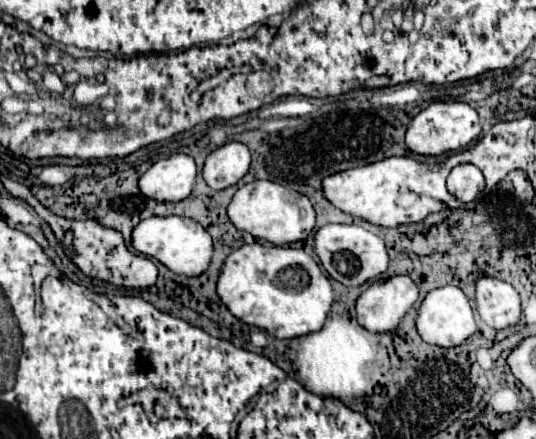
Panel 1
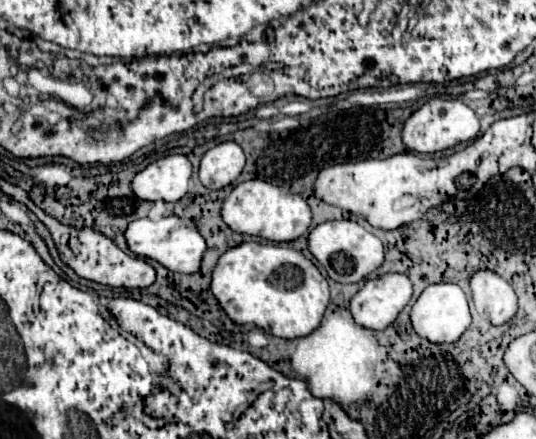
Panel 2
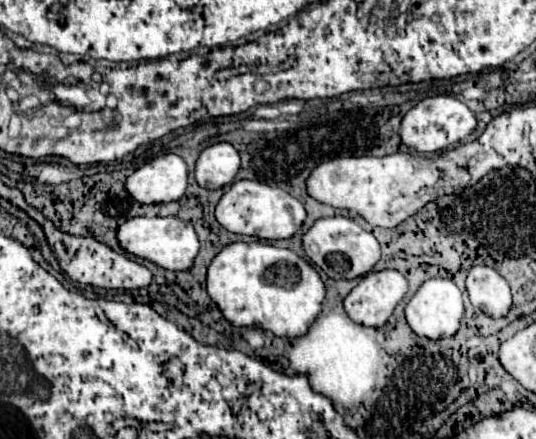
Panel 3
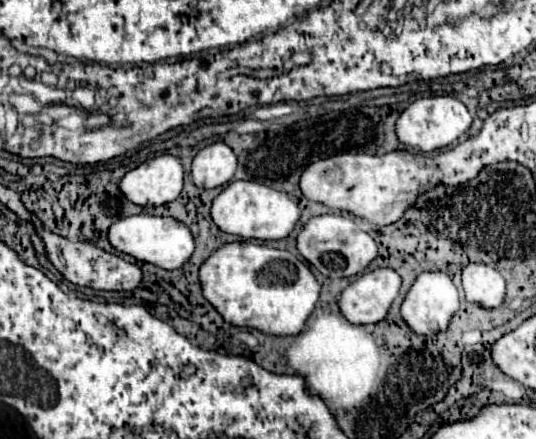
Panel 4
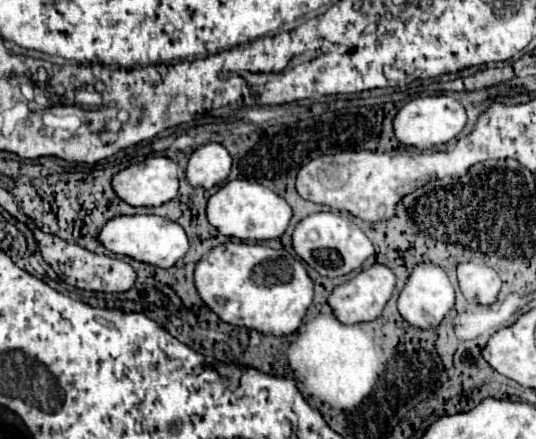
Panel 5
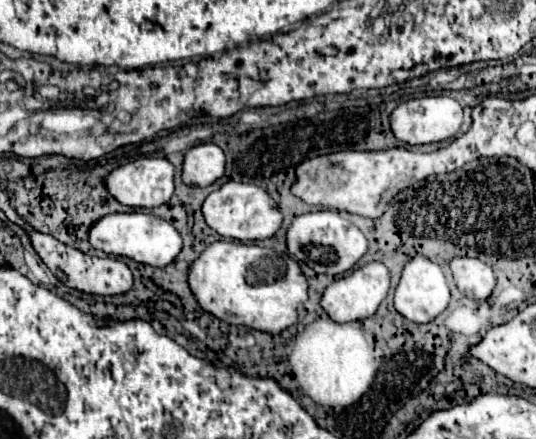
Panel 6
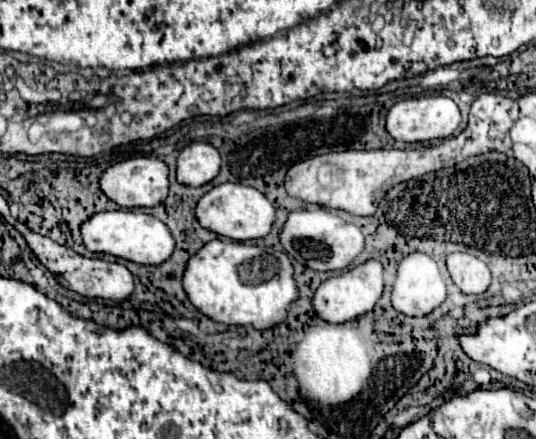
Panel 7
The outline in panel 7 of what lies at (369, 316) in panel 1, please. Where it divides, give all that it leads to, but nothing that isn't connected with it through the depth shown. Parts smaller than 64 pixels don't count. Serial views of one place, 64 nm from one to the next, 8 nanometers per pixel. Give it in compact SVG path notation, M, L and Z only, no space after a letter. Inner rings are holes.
M366 260L366 262L346 270L340 276L324 280L312 296L312 308L314 308L316 316L326 322L348 322L348 320L354 320L354 318L370 312L374 308L374 304L378 302L378 298L382 296L382 290L384 290L382 264L378 260Z

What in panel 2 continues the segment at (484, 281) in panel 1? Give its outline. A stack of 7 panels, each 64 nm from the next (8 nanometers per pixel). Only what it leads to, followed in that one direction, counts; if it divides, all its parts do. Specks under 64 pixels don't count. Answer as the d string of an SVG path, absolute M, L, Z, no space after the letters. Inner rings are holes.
M476 270L470 278L476 310L492 324L504 324L516 314L516 294L512 286L492 270Z

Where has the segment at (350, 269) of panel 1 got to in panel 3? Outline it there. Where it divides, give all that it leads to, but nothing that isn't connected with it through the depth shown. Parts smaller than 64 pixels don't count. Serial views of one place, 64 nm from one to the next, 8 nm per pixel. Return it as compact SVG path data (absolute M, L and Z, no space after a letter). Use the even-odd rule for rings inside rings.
M346 216L316 220L302 236L302 248L304 248L304 254L310 258L310 262L316 264L322 272L326 272L328 278L334 278L334 280L364 276L380 260L380 246L376 238Z

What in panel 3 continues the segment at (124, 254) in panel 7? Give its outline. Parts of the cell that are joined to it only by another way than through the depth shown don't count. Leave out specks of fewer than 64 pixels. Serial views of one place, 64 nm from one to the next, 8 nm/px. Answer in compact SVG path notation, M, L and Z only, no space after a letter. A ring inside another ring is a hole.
M136 216L136 218L130 218L118 226L116 238L118 238L118 244L126 252L134 254L136 258L150 260L166 270L188 270L198 254L198 248L200 248L200 242L198 242L194 228L190 224L186 224L184 220L174 218L174 216L166 216L166 218Z

